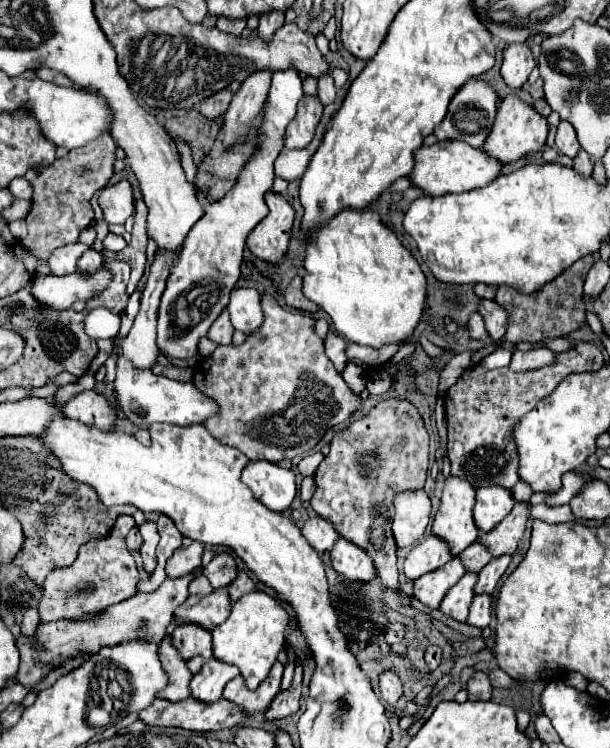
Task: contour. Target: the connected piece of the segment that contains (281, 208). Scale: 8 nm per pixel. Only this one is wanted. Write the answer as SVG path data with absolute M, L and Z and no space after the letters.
M273 190L265 194L265 202L269 206L269 214L247 236L247 248L267 262L279 262L287 252L287 230L293 226L295 212L287 198Z

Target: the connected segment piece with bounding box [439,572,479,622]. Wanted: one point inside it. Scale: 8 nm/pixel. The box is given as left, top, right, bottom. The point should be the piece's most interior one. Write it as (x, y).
(457, 603)

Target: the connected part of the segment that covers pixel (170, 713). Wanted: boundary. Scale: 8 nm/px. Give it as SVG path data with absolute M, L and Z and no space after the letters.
M157 698L149 708L145 708L139 718L151 726L177 726L177 728L187 728L187 730L195 730L195 732L211 732L211 730L221 730L221 728L233 728L245 720L249 720L251 716L241 710L241 706L237 706L235 702L229 702L227 698L219 698L213 704L201 702L197 698L187 698L181 702L169 702L165 698Z

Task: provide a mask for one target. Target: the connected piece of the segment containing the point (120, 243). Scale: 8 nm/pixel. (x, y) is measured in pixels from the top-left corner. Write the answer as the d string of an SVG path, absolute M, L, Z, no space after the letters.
M107 234L101 244L103 244L105 250L111 250L111 252L119 252L119 250L123 250L127 246L125 238L123 236L117 236L117 234Z

